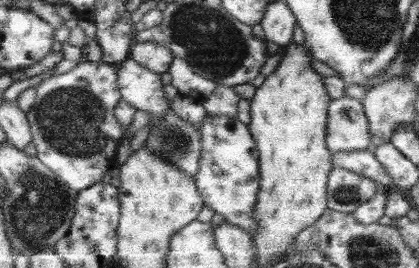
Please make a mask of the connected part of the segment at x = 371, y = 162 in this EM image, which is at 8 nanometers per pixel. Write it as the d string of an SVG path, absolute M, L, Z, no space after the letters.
M368 149L336 153L333 156L333 165L367 176L380 184L382 189L395 189L402 192L402 188L396 186L394 179L386 172L384 166L377 160L373 152Z

